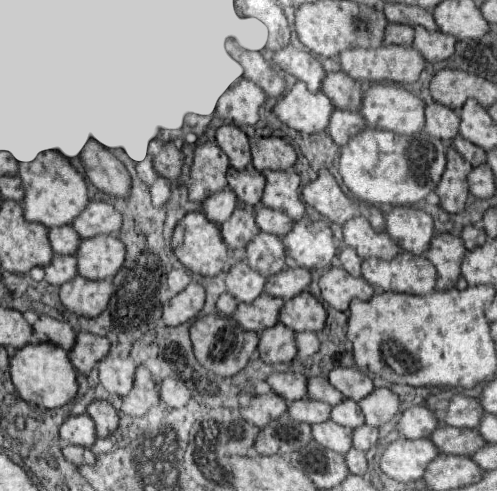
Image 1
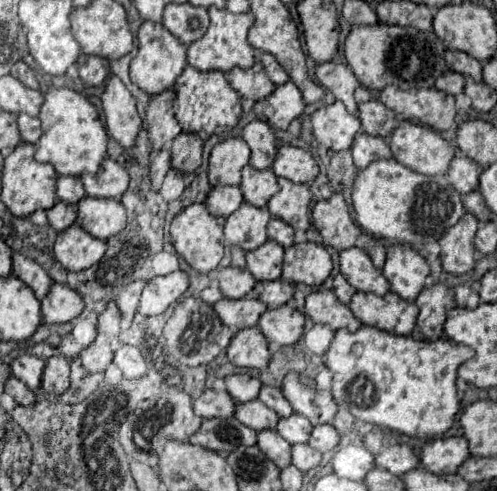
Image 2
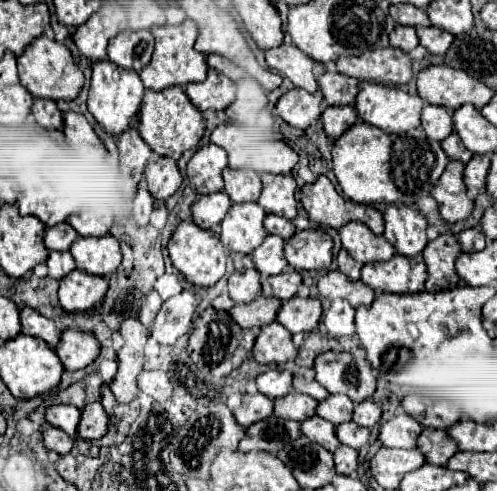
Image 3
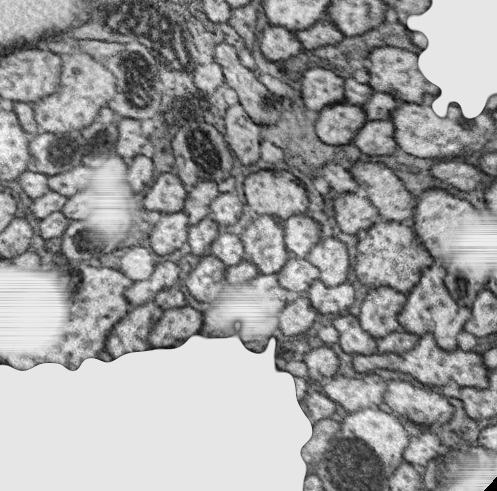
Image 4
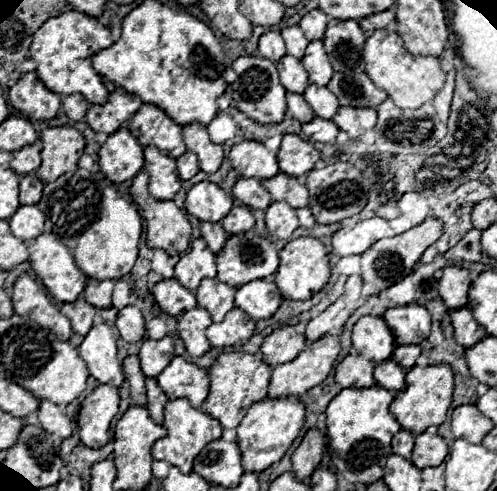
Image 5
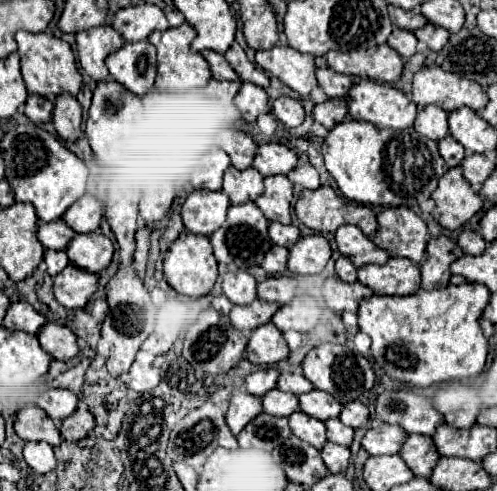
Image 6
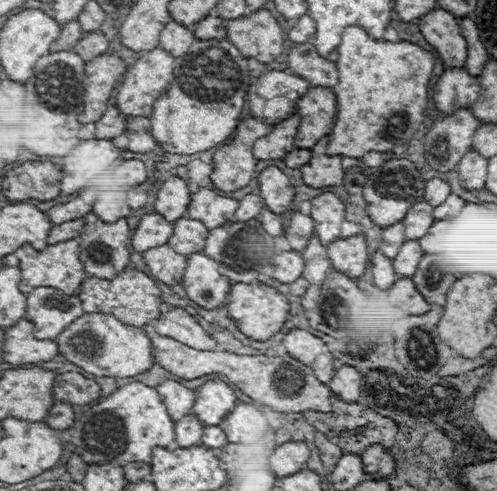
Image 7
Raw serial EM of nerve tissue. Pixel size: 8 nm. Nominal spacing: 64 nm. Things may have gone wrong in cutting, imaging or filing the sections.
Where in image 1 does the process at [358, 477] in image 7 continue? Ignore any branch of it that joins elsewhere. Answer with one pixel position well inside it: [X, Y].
[78, 430]

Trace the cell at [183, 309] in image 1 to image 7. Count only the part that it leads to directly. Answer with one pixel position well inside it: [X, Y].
[312, 350]

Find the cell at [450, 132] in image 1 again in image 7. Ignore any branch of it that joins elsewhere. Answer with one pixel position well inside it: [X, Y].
[175, 38]

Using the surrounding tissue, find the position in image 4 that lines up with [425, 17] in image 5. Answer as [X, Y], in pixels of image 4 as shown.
[23, 70]

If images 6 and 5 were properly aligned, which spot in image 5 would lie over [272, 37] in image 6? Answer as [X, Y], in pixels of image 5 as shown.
[98, 391]

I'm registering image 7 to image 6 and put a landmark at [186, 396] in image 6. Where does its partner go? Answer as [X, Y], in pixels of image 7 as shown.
[379, 344]

